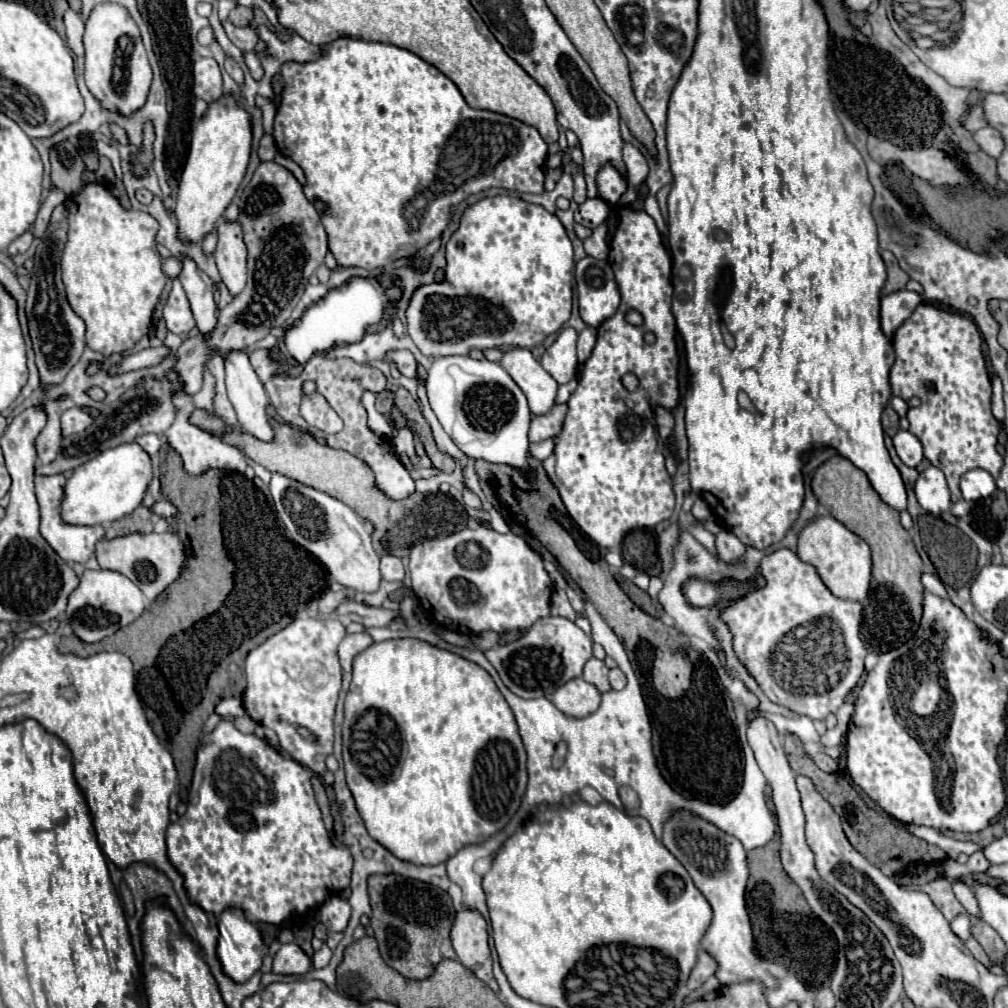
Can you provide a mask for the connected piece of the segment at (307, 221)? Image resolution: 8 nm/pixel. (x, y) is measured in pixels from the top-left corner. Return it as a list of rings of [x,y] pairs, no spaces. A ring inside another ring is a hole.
[[[274,161],[260,163],[252,181],[242,191],[238,207],[238,223],[242,225],[244,245],[248,249],[248,283],[246,289],[218,313],[214,333],[208,337],[202,333],[186,337],[174,353],[176,363],[172,371],[178,375],[186,395],[196,395],[202,389],[204,367],[216,353],[226,359],[230,351],[252,347],[264,339],[272,327],[286,323],[308,279],[316,273],[328,251],[320,215],[306,199],[296,177]]]

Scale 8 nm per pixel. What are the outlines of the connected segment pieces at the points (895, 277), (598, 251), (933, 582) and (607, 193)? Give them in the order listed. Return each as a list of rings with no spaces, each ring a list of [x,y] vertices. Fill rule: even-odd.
[[[882,251],[882,259],[886,263],[886,269],[888,269],[888,281],[882,289],[882,295],[890,295],[894,291],[900,291],[906,287],[906,283],[910,281],[910,277],[906,277],[906,273],[898,267],[898,261],[894,259],[894,255],[890,251]]]
[[[604,221],[602,225],[598,225],[594,229],[594,233],[584,241],[584,251],[588,257],[594,259],[608,259],[610,253],[610,245],[608,245],[608,221]]]
[[[924,573],[924,575],[922,575],[922,583],[924,583],[924,587],[926,587],[926,591],[928,591],[928,593],[932,593],[932,595],[938,595],[938,597],[942,597],[942,599],[948,599],[948,593],[946,593],[946,589],[944,589],[942,581],[940,581],[936,575]]]
[[[606,165],[602,167],[602,171],[598,173],[598,195],[616,205],[616,201],[620,199],[620,195],[626,191],[626,181],[624,177],[612,167],[612,165]]]

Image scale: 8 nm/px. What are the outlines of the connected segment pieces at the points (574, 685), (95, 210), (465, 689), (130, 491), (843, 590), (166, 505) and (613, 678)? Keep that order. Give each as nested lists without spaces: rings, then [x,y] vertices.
[[[576,677],[576,679],[570,679],[568,683],[564,683],[552,695],[552,703],[568,717],[580,719],[580,717],[586,717],[598,709],[600,697],[602,695],[594,685],[590,685],[582,677]]]
[[[86,183],[80,193],[66,199],[68,209],[68,241],[62,251],[62,281],[70,307],[86,323],[86,345],[102,355],[124,353],[132,349],[150,329],[152,313],[164,289],[166,275],[162,271],[162,257],[156,247],[158,221],[134,209],[124,209],[106,185]]]
[[[390,639],[382,643],[372,643],[366,651],[354,657],[354,675],[346,705],[344,705],[344,723],[342,723],[342,737],[344,737],[344,767],[346,767],[346,781],[356,799],[356,809],[362,815],[364,823],[368,825],[370,837],[374,837],[380,845],[386,845],[398,859],[410,861],[416,865],[438,865],[452,857],[458,849],[472,843],[482,843],[486,837],[498,833],[510,817],[518,811],[522,797],[526,793],[526,751],[522,739],[518,737],[518,725],[514,721],[512,709],[506,705],[502,693],[494,685],[492,677],[472,661],[464,657],[430,645],[420,639]]]
[[[138,443],[118,445],[102,451],[94,461],[74,469],[74,475],[64,487],[62,519],[72,525],[100,525],[122,519],[142,505],[144,493],[154,479],[150,455]]]
[[[832,515],[816,517],[798,539],[798,557],[804,563],[810,563],[816,567],[822,583],[840,599],[850,601],[862,601],[868,595],[870,579],[872,579],[872,561],[870,561],[870,547],[864,539],[860,539],[856,533],[846,529],[840,521],[836,521]]]
[[[158,501],[158,503],[154,505],[154,511],[156,511],[160,517],[176,517],[176,515],[178,515],[176,505],[172,505],[170,501]]]
[[[618,667],[610,669],[610,673],[608,673],[608,679],[610,679],[610,685],[612,685],[612,689],[624,689],[624,687],[626,687],[626,677],[624,677],[624,673],[622,673]]]

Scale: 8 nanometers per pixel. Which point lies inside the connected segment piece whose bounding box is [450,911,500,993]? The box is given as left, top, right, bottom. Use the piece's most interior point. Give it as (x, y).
(469, 935)

